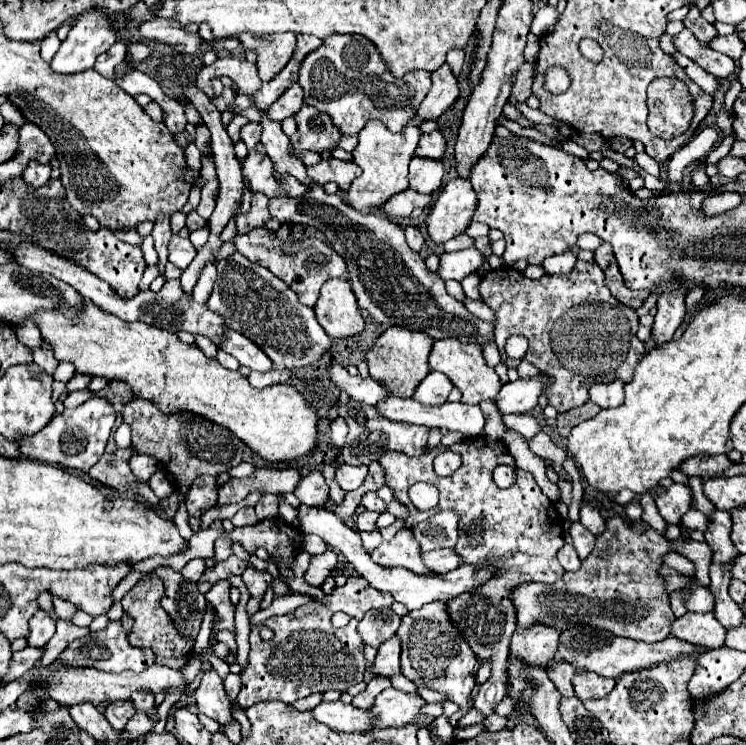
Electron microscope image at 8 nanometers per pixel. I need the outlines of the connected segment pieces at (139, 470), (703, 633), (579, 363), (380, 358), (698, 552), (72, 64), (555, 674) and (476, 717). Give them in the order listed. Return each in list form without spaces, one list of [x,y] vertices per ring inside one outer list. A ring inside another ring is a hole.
[[[137,454],[131,458],[131,470],[139,480],[147,480],[153,474],[153,472],[147,472],[148,469],[158,469],[158,467],[158,461],[152,456]]]
[[[687,612],[671,626],[671,634],[679,640],[701,648],[721,648],[725,644],[725,628],[711,612]]]
[[[607,242],[595,250],[595,262],[577,260],[569,274],[543,276],[539,280],[529,280],[515,268],[501,268],[487,272],[479,284],[483,302],[495,312],[495,344],[501,360],[507,368],[519,366],[517,360],[507,358],[505,342],[513,334],[523,334],[529,340],[525,358],[541,374],[553,378],[553,382],[545,386],[545,394],[557,412],[583,406],[589,400],[589,388],[593,384],[613,382],[617,378],[629,382],[635,366],[647,352],[637,338],[639,318],[631,308],[643,306],[649,294],[633,292],[621,284],[623,280]],[[595,262],[601,268],[597,268]],[[601,270],[605,272],[605,280]]]
[[[391,326],[389,330],[385,330],[377,338],[373,348],[365,354],[365,362],[369,366],[369,374],[375,380],[381,380],[389,388],[389,392],[393,396],[411,398],[415,388],[419,386],[419,382],[431,372],[431,368],[427,364],[427,356],[431,352],[431,346],[433,346],[433,340],[429,336],[425,336],[423,332]]]
[[[679,536],[677,540],[669,540],[671,546],[691,562],[695,562],[695,576],[697,580],[707,586],[709,584],[709,562],[711,562],[711,548],[707,542],[695,542],[689,536]]]
[[[89,8],[89,12],[83,12],[83,16],[79,16],[67,36],[67,40],[61,44],[59,52],[55,54],[51,68],[59,74],[77,74],[83,72],[87,68],[93,68],[95,58],[103,52],[107,52],[115,40],[117,40],[117,32],[115,32],[115,22],[117,16],[107,12],[105,8]]]
[[[557,664],[557,666],[553,666],[551,670],[547,670],[549,672],[549,678],[553,680],[553,684],[557,686],[557,690],[561,692],[561,696],[563,698],[573,698],[575,694],[573,694],[573,684],[571,684],[571,678],[573,678],[573,674],[575,674],[575,668],[571,666],[571,664]]]
[[[473,708],[459,720],[456,728],[464,727],[465,725],[481,723],[483,720],[484,716],[478,710]]]

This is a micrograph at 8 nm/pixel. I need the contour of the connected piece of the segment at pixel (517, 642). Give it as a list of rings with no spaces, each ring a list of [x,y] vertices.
[[[533,624],[527,630],[515,630],[511,640],[511,652],[519,654],[527,664],[547,664],[559,642],[559,632],[545,624]]]

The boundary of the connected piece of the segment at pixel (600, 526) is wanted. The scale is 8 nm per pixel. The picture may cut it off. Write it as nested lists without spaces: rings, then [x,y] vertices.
[[[581,502],[581,524],[593,534],[599,536],[601,532],[605,532],[605,520],[603,516],[587,502]]]

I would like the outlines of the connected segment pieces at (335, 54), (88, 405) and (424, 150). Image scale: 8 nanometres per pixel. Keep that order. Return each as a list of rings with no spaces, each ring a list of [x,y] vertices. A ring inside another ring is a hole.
[[[333,34],[323,40],[321,48],[303,60],[299,86],[305,94],[303,102],[329,114],[345,136],[359,134],[369,120],[381,120],[389,130],[399,132],[411,118],[415,118],[419,104],[431,88],[431,74],[413,70],[403,78],[393,78],[377,48],[367,38]],[[365,92],[369,92],[369,96]]]
[[[91,398],[85,404],[65,410],[63,414],[55,416],[41,432],[33,436],[25,436],[21,440],[19,450],[23,456],[47,462],[47,464],[59,464],[65,468],[75,468],[77,472],[87,474],[89,468],[101,458],[107,446],[107,438],[111,434],[111,428],[115,424],[115,408],[109,404],[107,398]]]
[[[435,130],[435,132],[429,132],[429,134],[423,134],[423,136],[421,136],[415,156],[441,160],[441,158],[443,158],[443,154],[445,154],[445,140],[443,140],[443,136],[441,136],[441,132],[439,132],[439,130]]]

